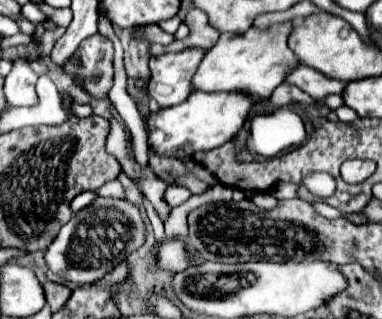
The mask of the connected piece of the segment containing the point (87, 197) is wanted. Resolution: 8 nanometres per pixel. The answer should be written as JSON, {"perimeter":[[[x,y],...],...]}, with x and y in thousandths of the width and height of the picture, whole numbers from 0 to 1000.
{"perimeter":[[[225,599],[225,605],[209,605],[209,611],[199,611],[194,624],[188,624],[188,636],[183,636],[183,655],[199,668],[204,655],[220,655],[236,630],[246,624],[246,605],[236,605],[236,599]]]}

